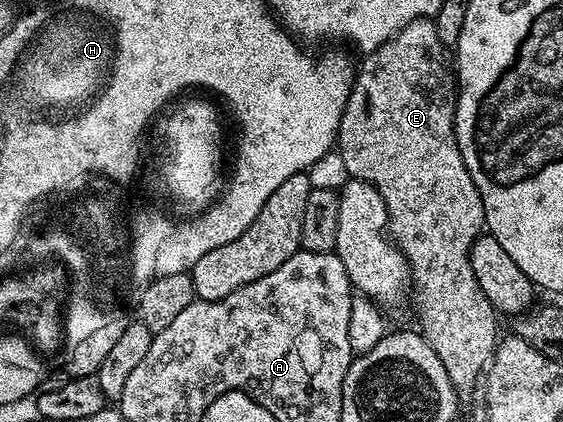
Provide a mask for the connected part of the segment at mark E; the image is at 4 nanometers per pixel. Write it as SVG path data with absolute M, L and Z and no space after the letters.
M427 18L410 21L408 25L402 26L388 41L382 42L373 52L367 53L363 57L364 61L358 64L355 69L352 93L346 102L344 113L340 119L338 155L342 158L342 162L346 162L346 170L351 179L366 182L370 186L374 186L374 190L378 190L378 194L382 194L382 202L386 206L386 214L388 215L387 231L390 233L392 243L400 249L400 253L404 255L404 261L409 266L410 284L414 292L416 288L416 308L420 311L421 326L419 325L419 327L422 329L422 335L434 350L434 354L438 354L442 366L446 366L446 374L454 386L457 397L465 398L464 396L470 395L475 390L476 379L479 376L481 379L482 373L489 365L498 346L498 335L496 336L498 313L496 307L490 302L490 298L486 298L486 294L482 294L482 290L478 286L478 278L474 278L474 266L470 266L470 258L468 257L476 240L486 228L484 207L482 206L482 198L478 194L478 186L474 186L474 178L470 178L470 170L466 170L462 150L458 150L458 142L456 141L458 80L454 75L449 53L447 56L444 52L447 52L446 45L442 42L442 38L438 38L436 21Z

